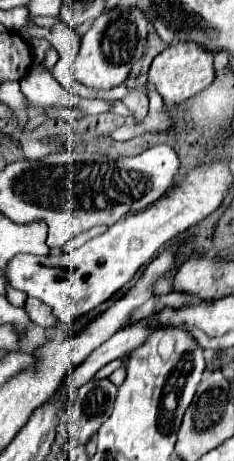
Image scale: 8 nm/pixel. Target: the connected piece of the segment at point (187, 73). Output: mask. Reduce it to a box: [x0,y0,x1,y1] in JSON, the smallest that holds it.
[148,42,214,104]

